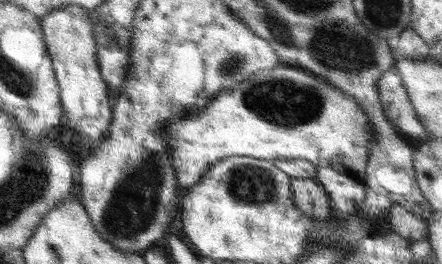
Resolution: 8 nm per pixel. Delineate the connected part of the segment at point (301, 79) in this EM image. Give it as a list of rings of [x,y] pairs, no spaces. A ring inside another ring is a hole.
[[[277,66],[256,73],[229,92],[217,94],[201,112],[171,120],[165,126],[165,135],[171,147],[171,163],[177,171],[177,183],[181,188],[187,189],[201,182],[201,176],[208,168],[227,156],[251,156],[263,160],[309,160],[316,167],[330,166],[349,178],[365,182],[369,146],[373,142],[371,128],[373,125],[369,116],[353,96],[305,70]]]

